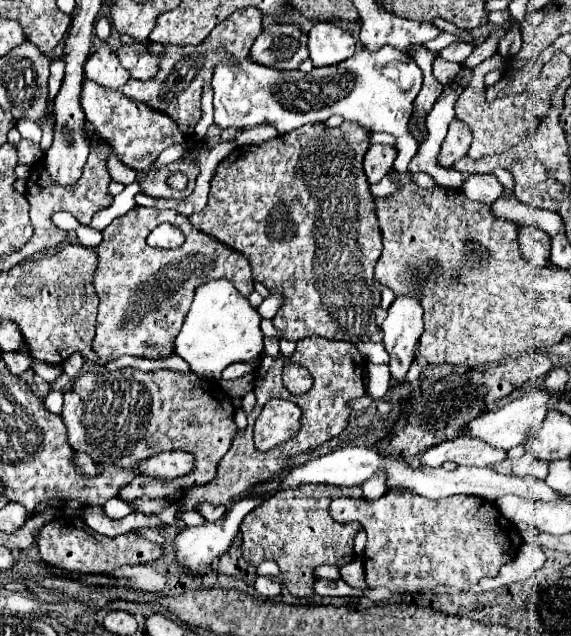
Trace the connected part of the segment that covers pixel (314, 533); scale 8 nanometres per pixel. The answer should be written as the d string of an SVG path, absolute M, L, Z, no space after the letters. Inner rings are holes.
M306 484L304 488L282 490L268 498L262 506L254 508L240 526L242 534L242 556L252 566L258 566L262 560L274 560L280 568L284 586L292 596L314 596L314 566L330 564L344 566L354 560L354 538L360 530L360 523L344 525L334 522L328 514L328 506L336 496L358 498L360 488L340 488L330 484Z

